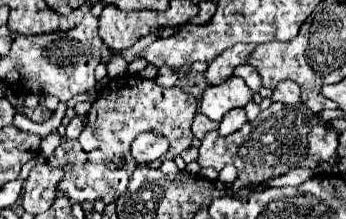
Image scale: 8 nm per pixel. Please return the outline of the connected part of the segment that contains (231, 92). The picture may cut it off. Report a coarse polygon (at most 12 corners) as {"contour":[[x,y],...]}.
{"contour":[[243,78],[209,86],[199,112],[221,122],[231,108],[241,108],[253,92]]}

